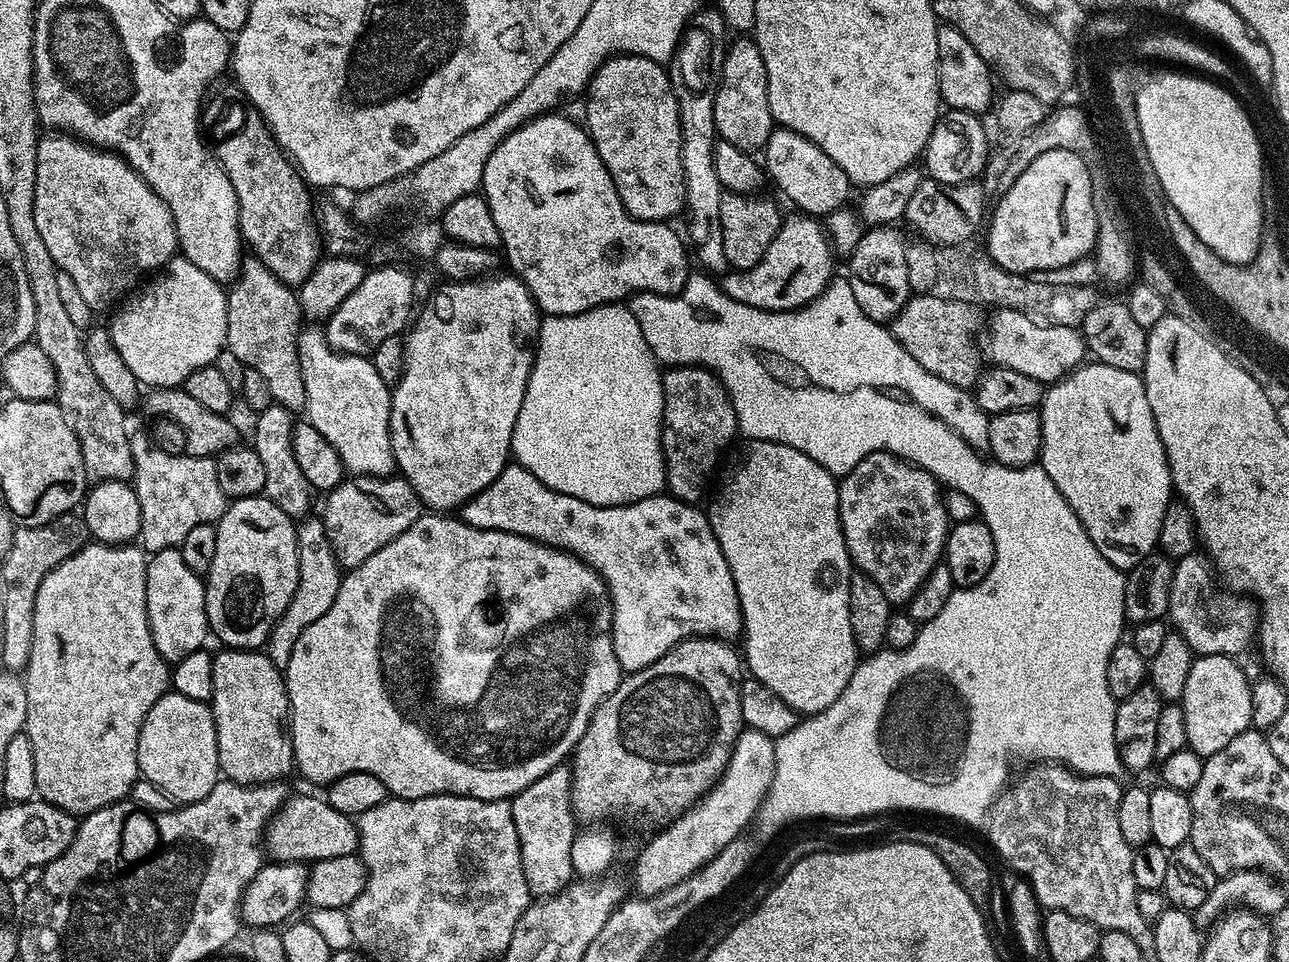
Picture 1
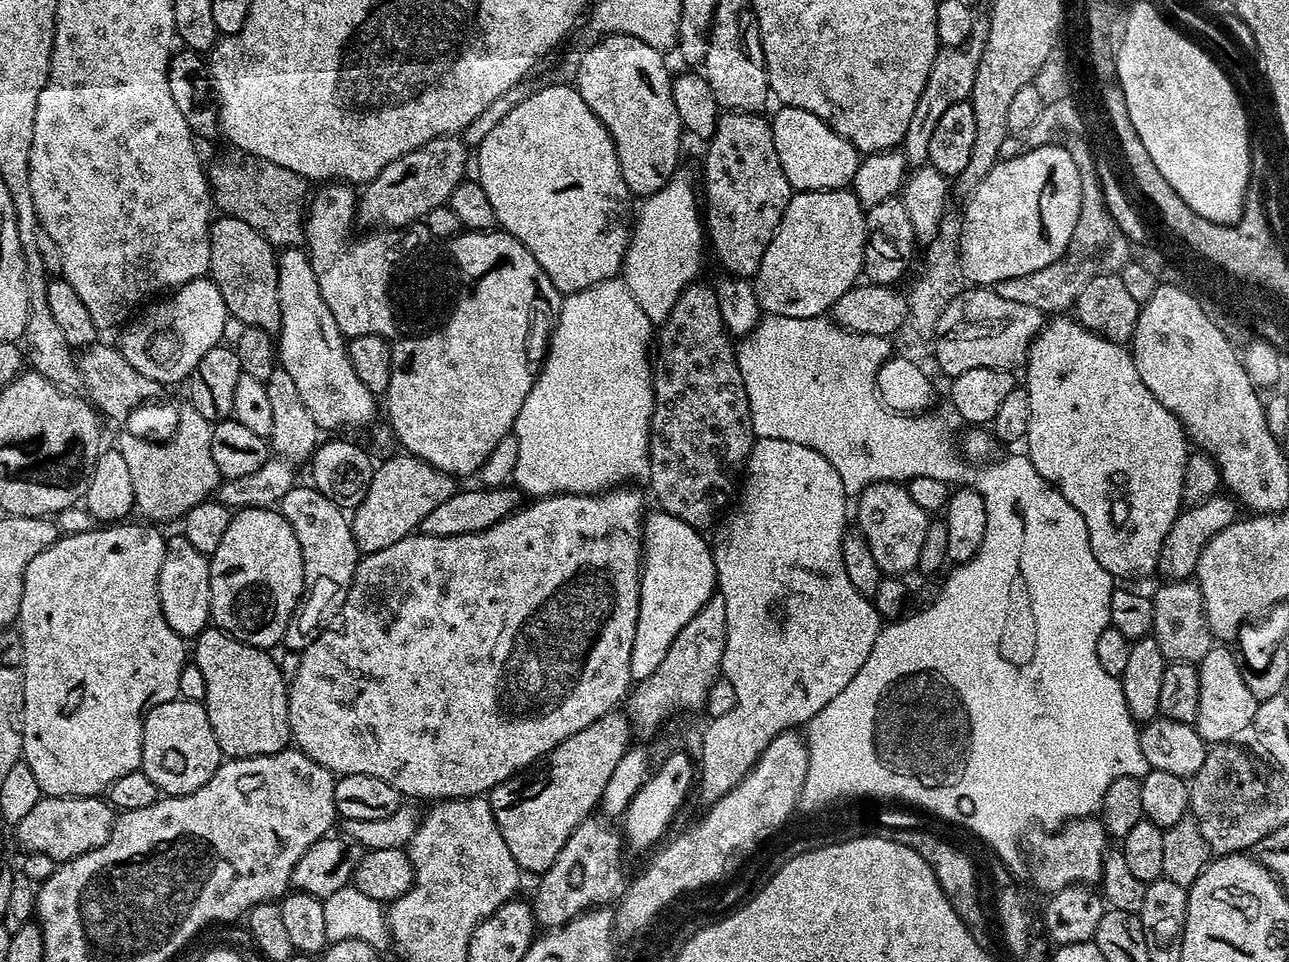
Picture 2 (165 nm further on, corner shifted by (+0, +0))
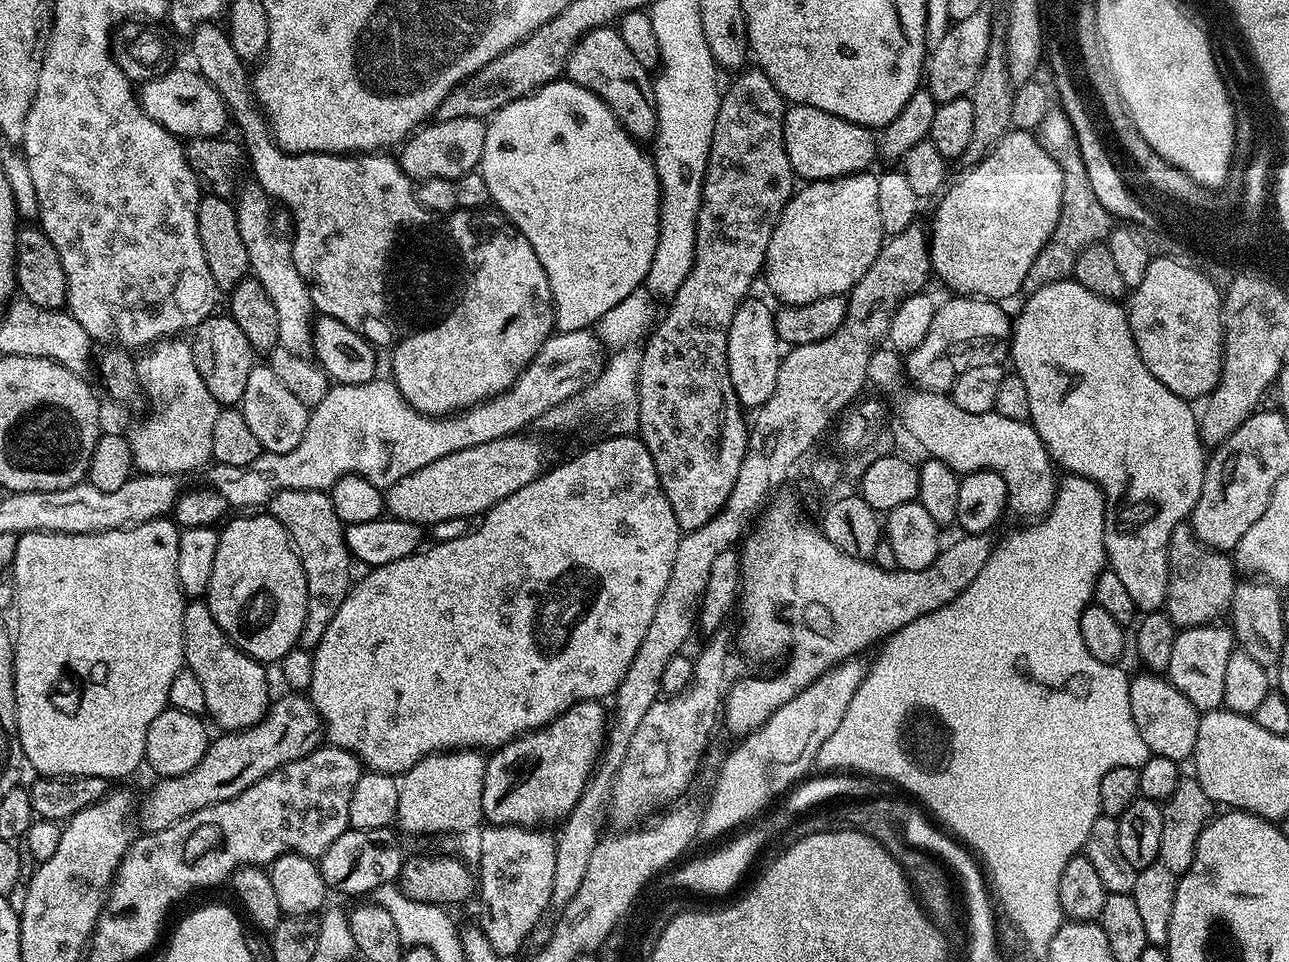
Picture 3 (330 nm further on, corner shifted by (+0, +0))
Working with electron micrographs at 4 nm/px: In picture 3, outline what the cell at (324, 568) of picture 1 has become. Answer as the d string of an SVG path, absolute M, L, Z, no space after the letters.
M282 490L277 496L272 497L266 508L288 532L289 538L292 539L292 547L296 549L304 567L308 583L308 609L299 647L315 649L322 634L326 634L326 626L334 622L334 614L338 614L338 606L342 606L354 580L354 561L348 554L344 537L346 525L338 518L334 502L328 492Z

